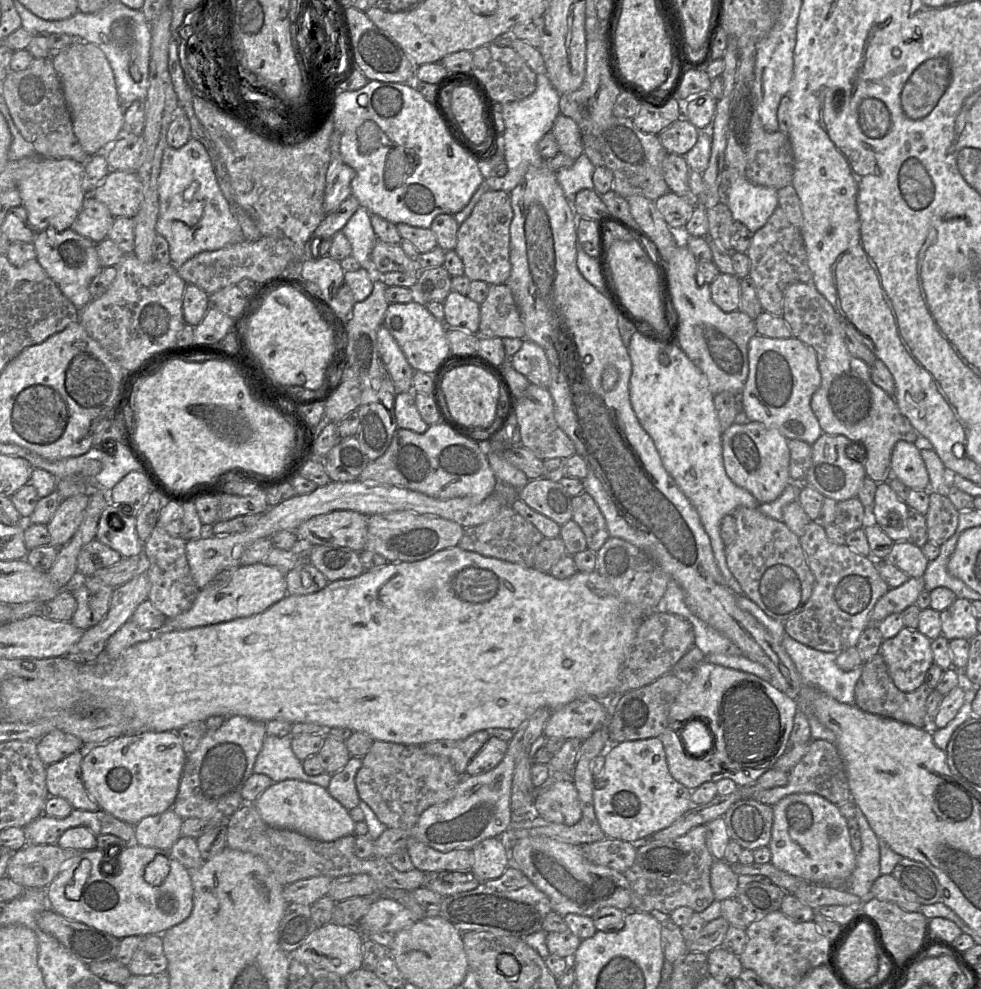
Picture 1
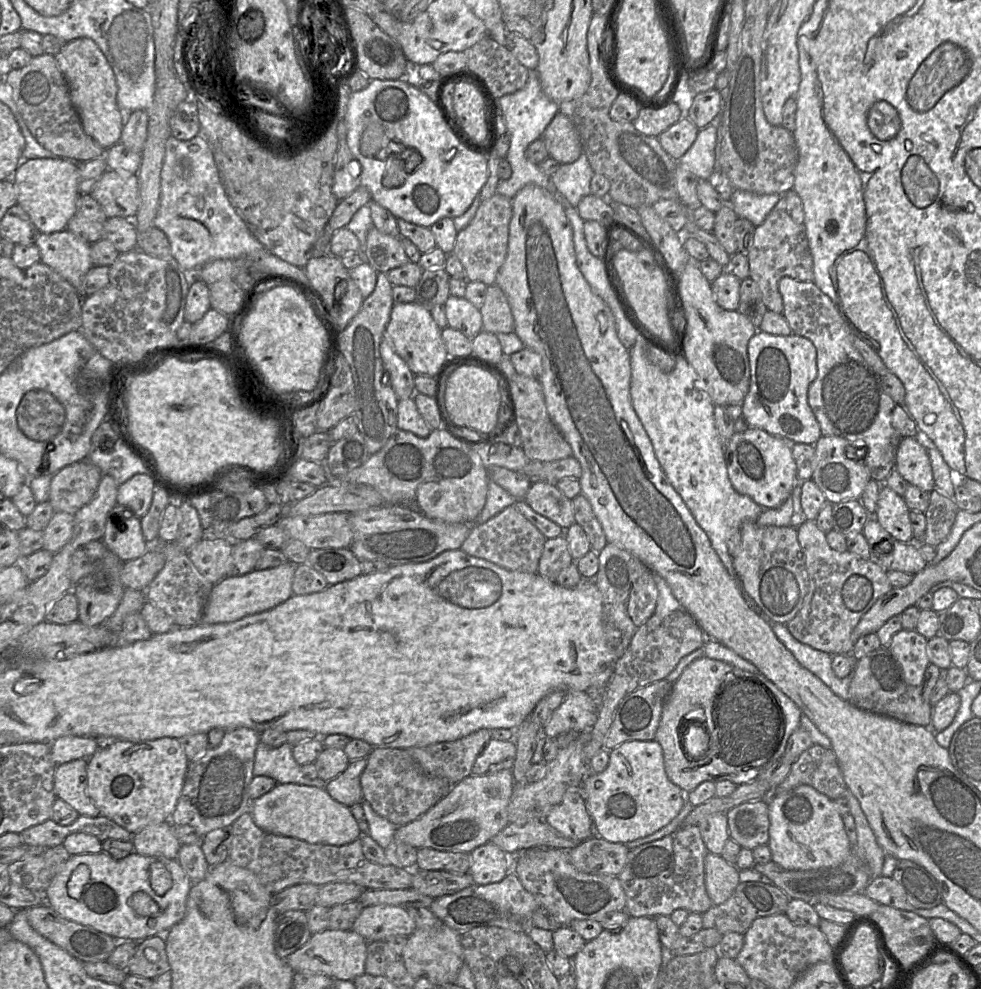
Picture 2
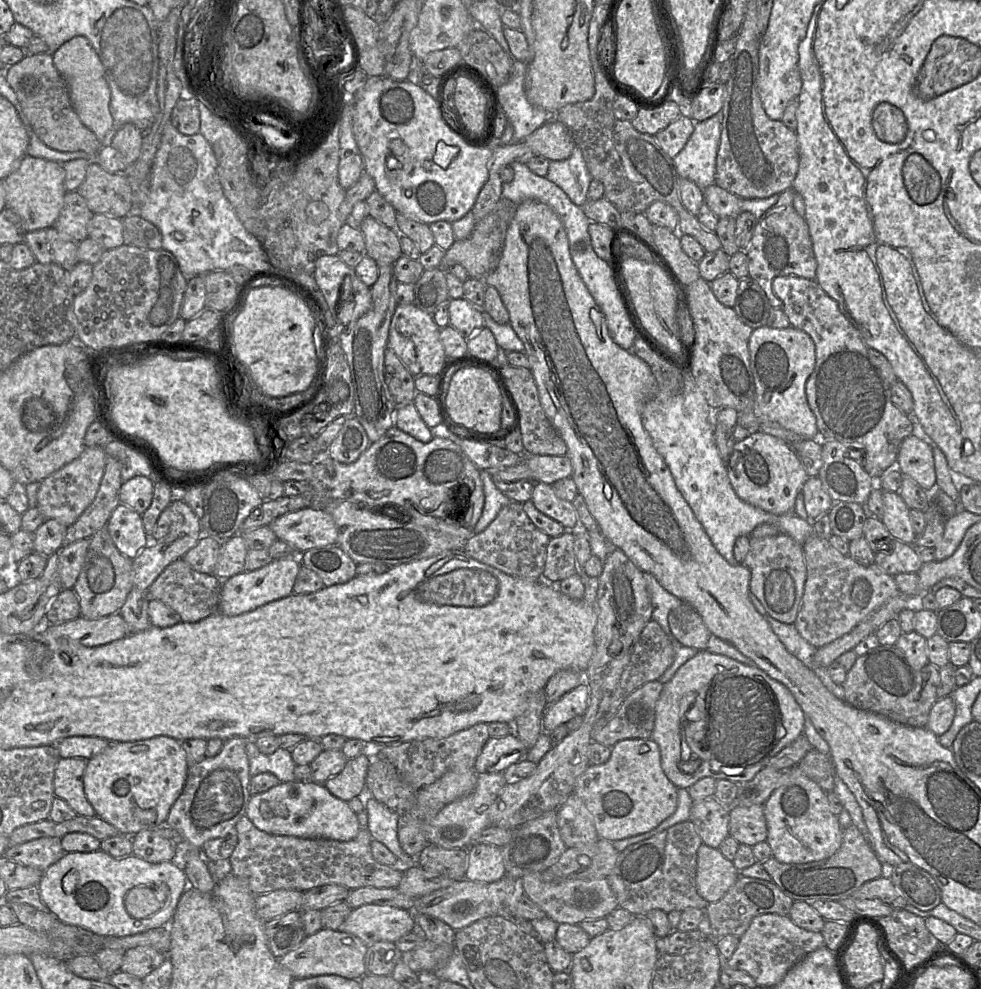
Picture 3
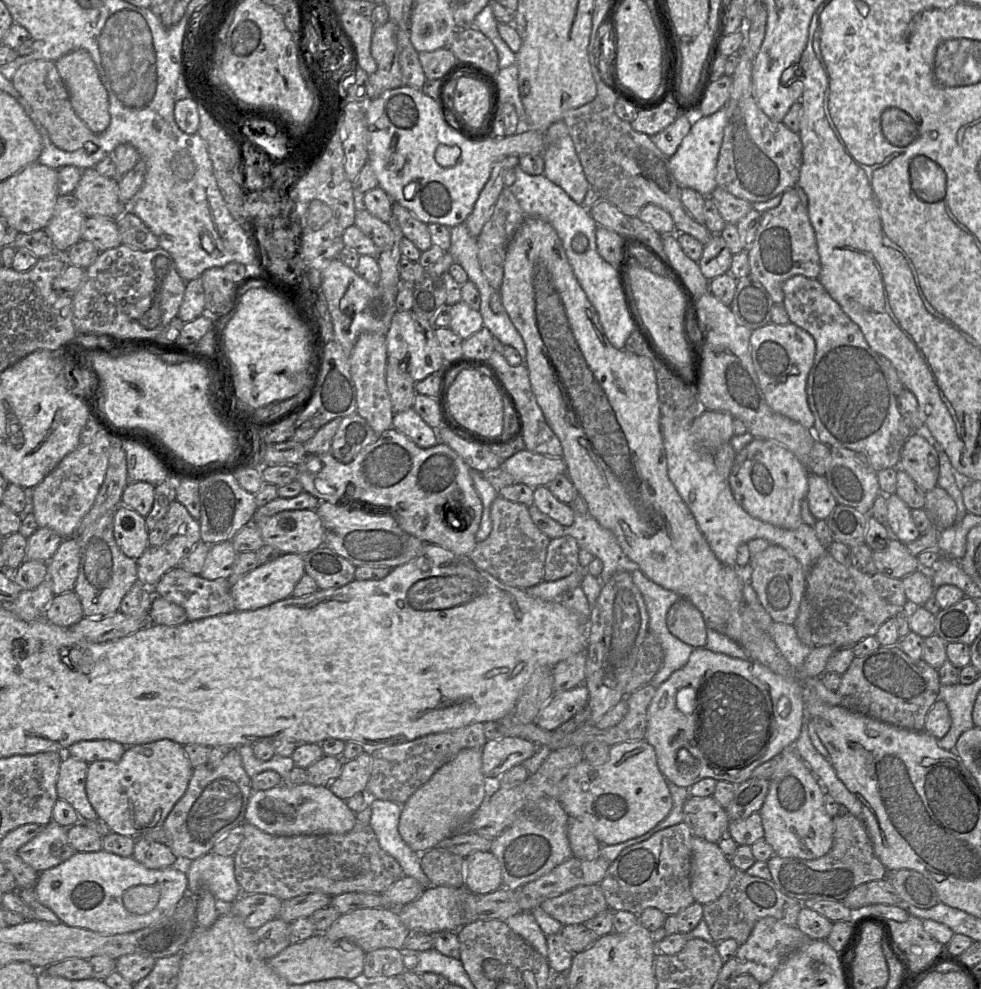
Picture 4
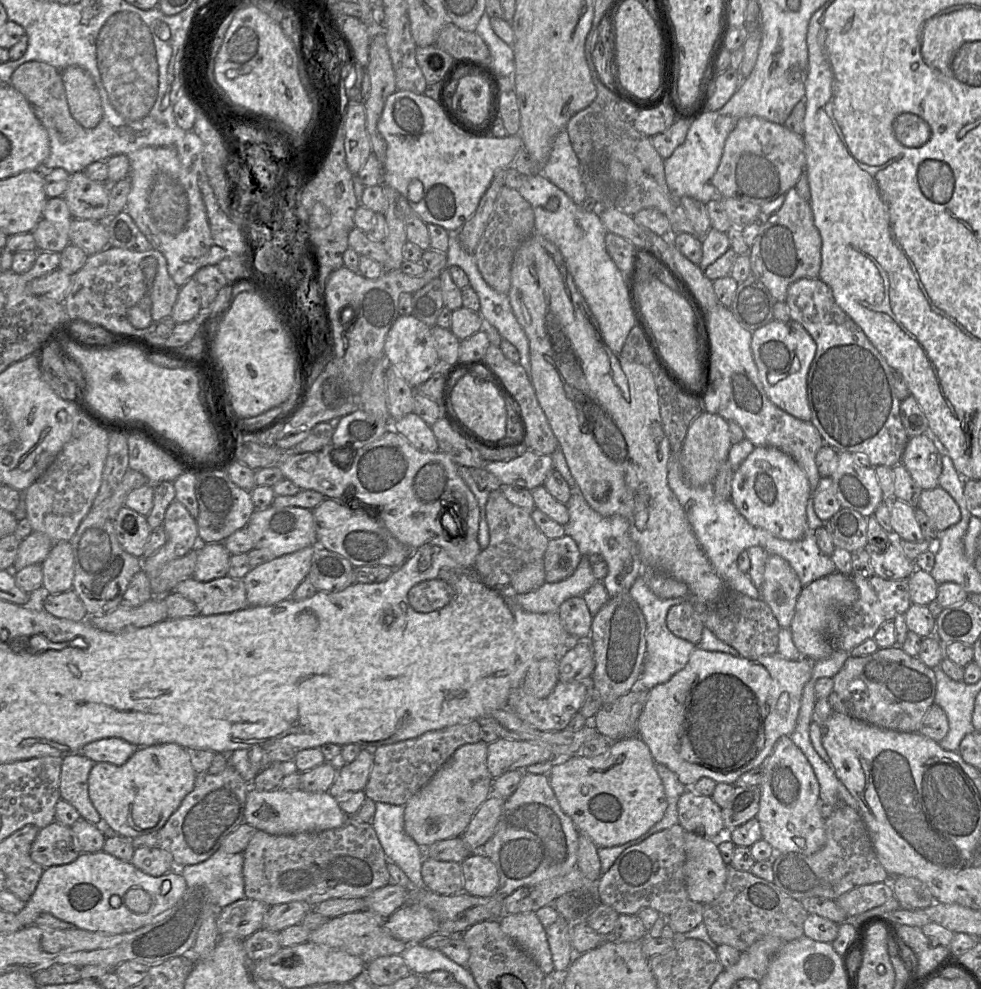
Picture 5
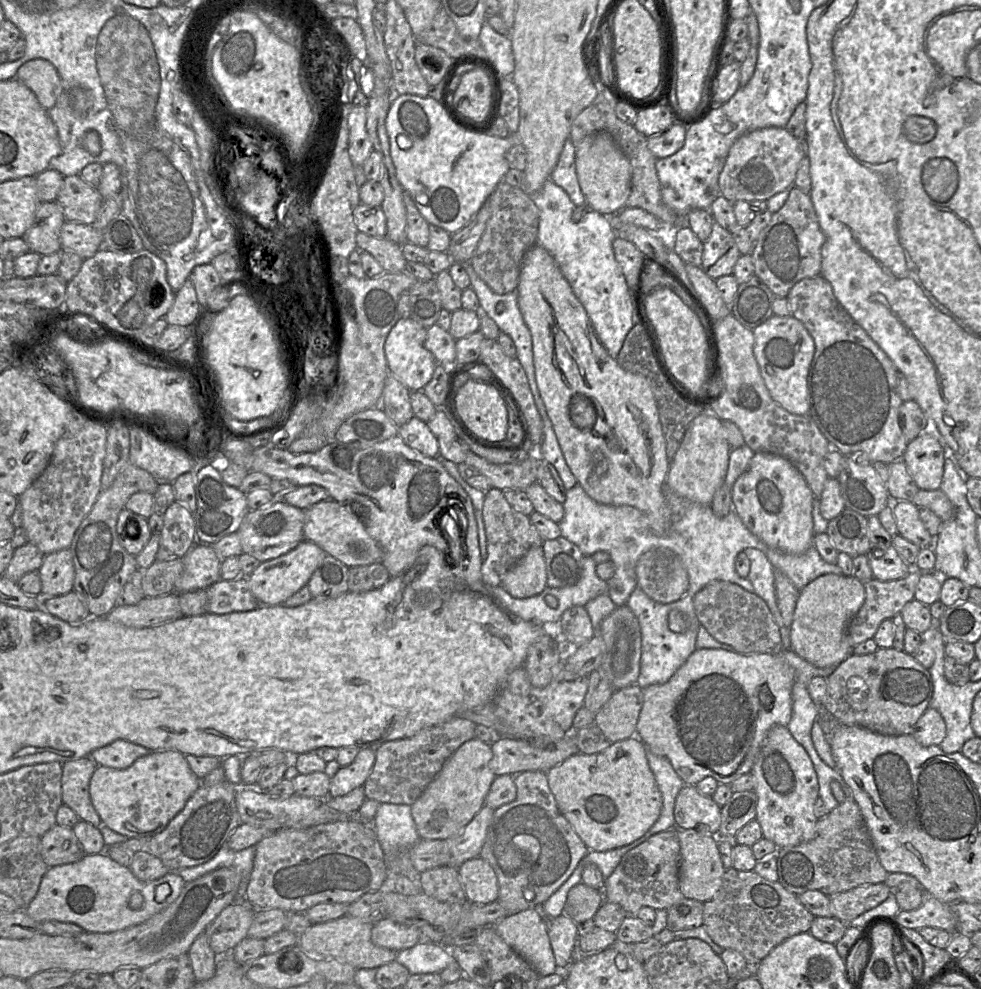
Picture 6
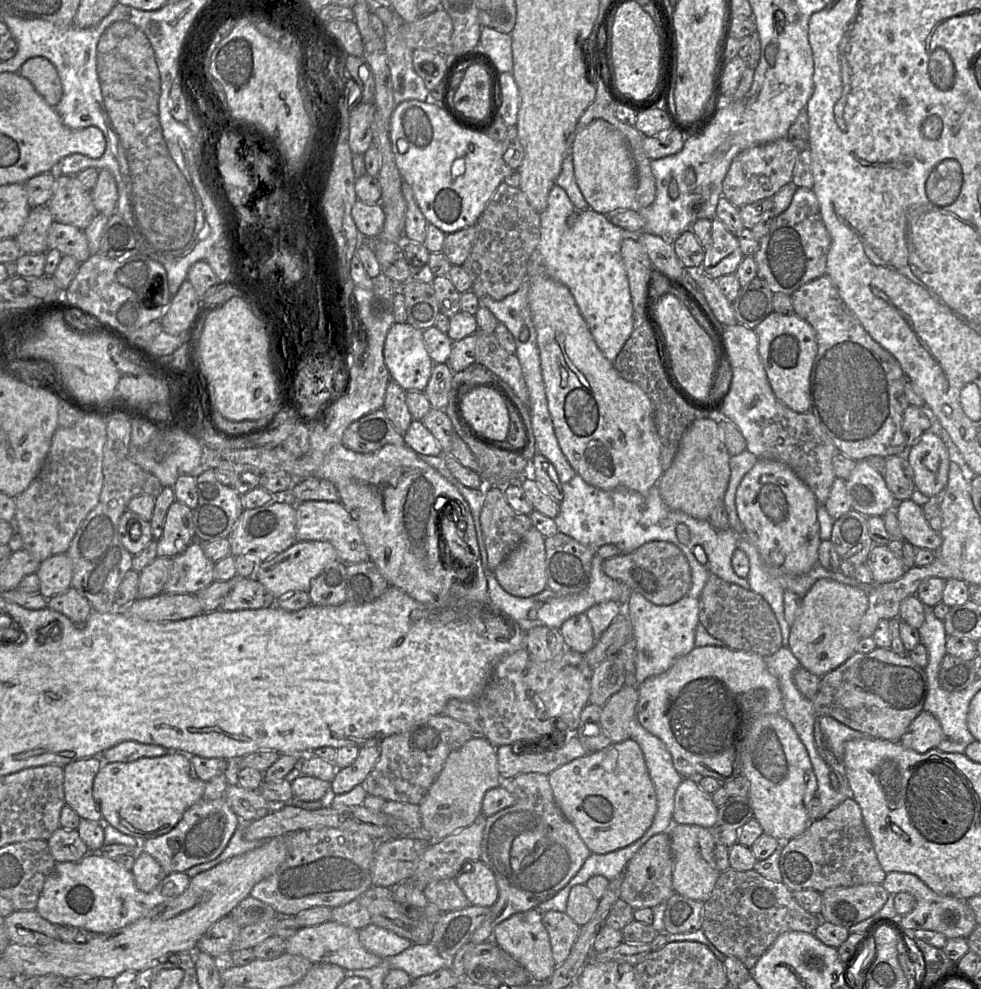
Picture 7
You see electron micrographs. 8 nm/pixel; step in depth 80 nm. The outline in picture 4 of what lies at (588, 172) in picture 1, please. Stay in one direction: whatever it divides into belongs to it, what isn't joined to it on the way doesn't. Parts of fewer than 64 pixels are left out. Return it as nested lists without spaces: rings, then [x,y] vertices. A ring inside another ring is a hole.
[[[558,121],[543,135],[545,142],[543,175],[560,186],[573,201],[582,205],[590,184],[567,126],[563,121]]]

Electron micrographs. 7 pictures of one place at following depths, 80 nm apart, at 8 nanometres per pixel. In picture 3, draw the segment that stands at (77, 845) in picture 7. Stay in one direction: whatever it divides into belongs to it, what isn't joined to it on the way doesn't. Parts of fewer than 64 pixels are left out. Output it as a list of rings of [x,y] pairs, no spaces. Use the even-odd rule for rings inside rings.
[[[41,837],[9,846],[5,850],[3,858],[45,871],[64,854],[61,838]]]

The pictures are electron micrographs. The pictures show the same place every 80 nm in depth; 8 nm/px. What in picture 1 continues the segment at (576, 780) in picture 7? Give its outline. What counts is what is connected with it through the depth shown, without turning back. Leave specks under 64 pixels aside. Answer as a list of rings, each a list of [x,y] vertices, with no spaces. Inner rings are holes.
[[[658,737],[611,744],[605,752],[604,767],[593,781],[594,809],[600,827],[606,837],[628,842],[651,837],[672,825],[693,806],[691,794],[692,790],[670,774],[665,749]]]

